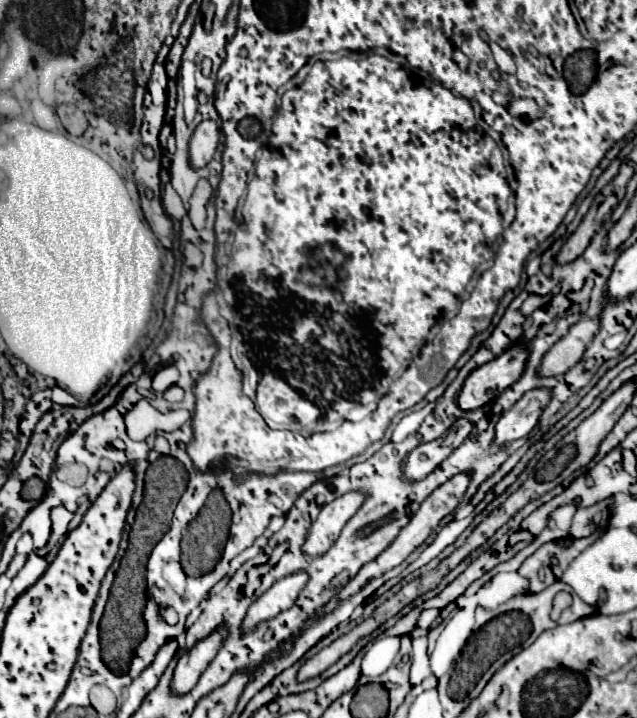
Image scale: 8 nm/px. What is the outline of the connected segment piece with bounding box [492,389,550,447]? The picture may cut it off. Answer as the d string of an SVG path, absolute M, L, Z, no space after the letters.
M534 389L524 393L524 397L510 411L506 411L496 423L496 435L492 447L498 445L504 447L506 443L526 437L536 427L540 413L548 405L548 401L550 395L546 389Z

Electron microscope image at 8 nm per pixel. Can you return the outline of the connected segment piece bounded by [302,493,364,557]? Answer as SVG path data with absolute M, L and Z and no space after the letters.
M346 493L338 499L334 499L332 503L322 505L318 519L308 529L306 541L302 545L302 553L310 555L310 557L324 555L338 539L346 521L358 511L362 501L364 501L364 497L360 493Z

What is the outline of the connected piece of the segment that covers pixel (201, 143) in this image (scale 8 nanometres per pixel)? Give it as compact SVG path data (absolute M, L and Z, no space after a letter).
M206 119L202 121L190 139L190 159L194 167L204 167L216 153L216 147L220 143L220 129L216 121Z

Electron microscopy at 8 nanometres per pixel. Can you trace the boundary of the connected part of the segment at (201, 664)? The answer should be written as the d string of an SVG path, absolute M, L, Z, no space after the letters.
M222 627L216 633L212 633L212 637L206 637L204 641L196 643L194 649L190 649L188 653L184 653L178 659L178 665L176 665L174 677L172 677L172 685L170 685L170 691L174 695L186 695L194 689L202 671L216 657L224 637L226 637L226 629Z

